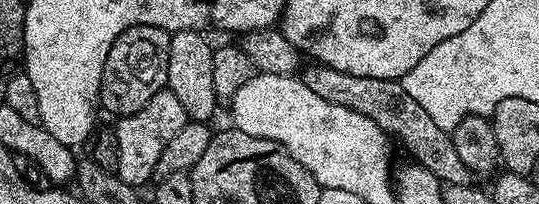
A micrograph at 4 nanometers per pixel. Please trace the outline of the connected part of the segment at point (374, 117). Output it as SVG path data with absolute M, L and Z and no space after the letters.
M318 62L309 66L300 72L299 77L305 82L307 89L311 89L311 93L323 97L323 101L331 101L331 105L343 105L347 109L355 109L357 113L371 117L371 121L382 127L386 135L396 142L398 139L403 143L413 154L412 158L416 162L431 169L431 173L435 173L435 177L439 177L442 184L454 187L474 182L473 171L467 169L467 165L459 161L459 153L455 153L452 134L439 129L439 125L431 121L431 116L423 110L423 105L411 98L411 93L403 89L401 82L379 77L355 77L351 73L343 73L339 69L331 69Z

